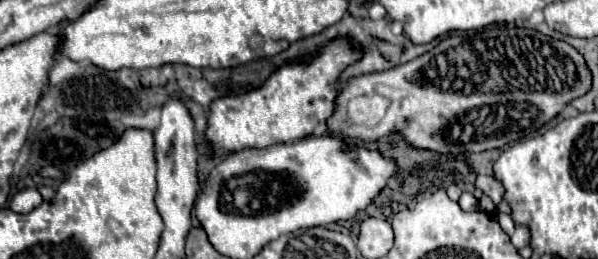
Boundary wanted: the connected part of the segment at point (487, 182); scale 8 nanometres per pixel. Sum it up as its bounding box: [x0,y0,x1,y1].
[477,176,505,206]

